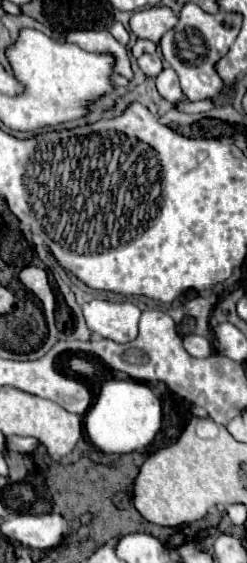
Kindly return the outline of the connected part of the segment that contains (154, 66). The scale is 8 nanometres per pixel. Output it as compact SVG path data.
M142 55L138 57L138 67L146 77L156 77L162 71L162 61L158 55Z

